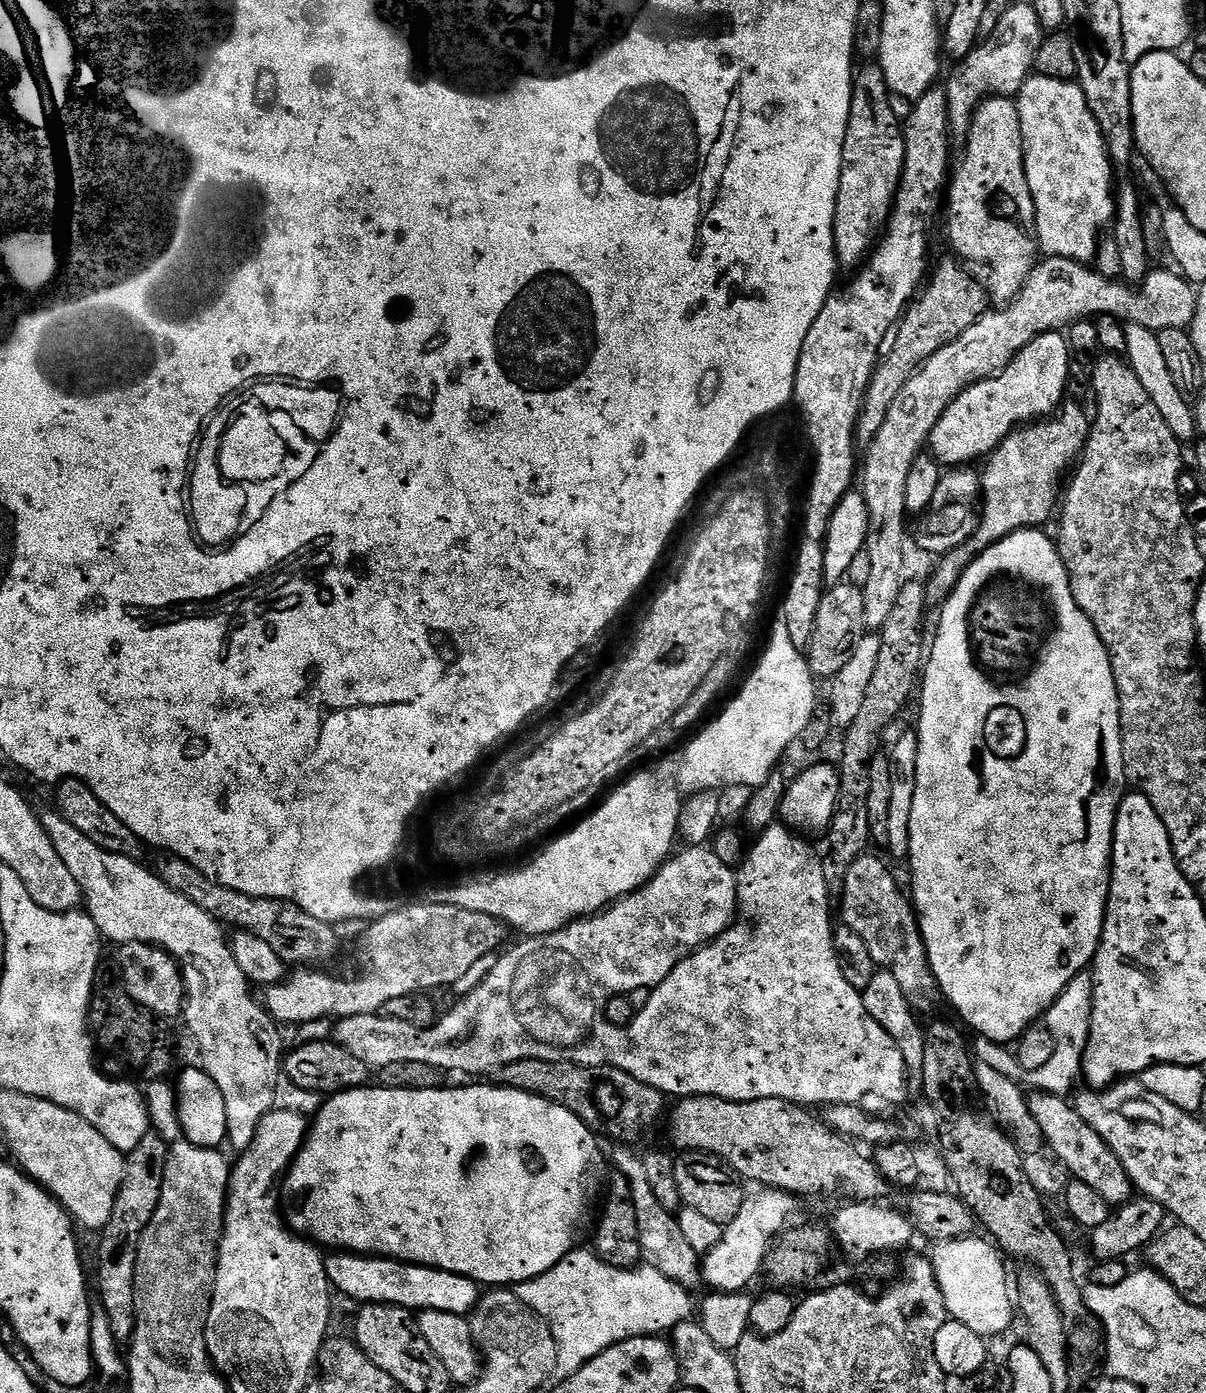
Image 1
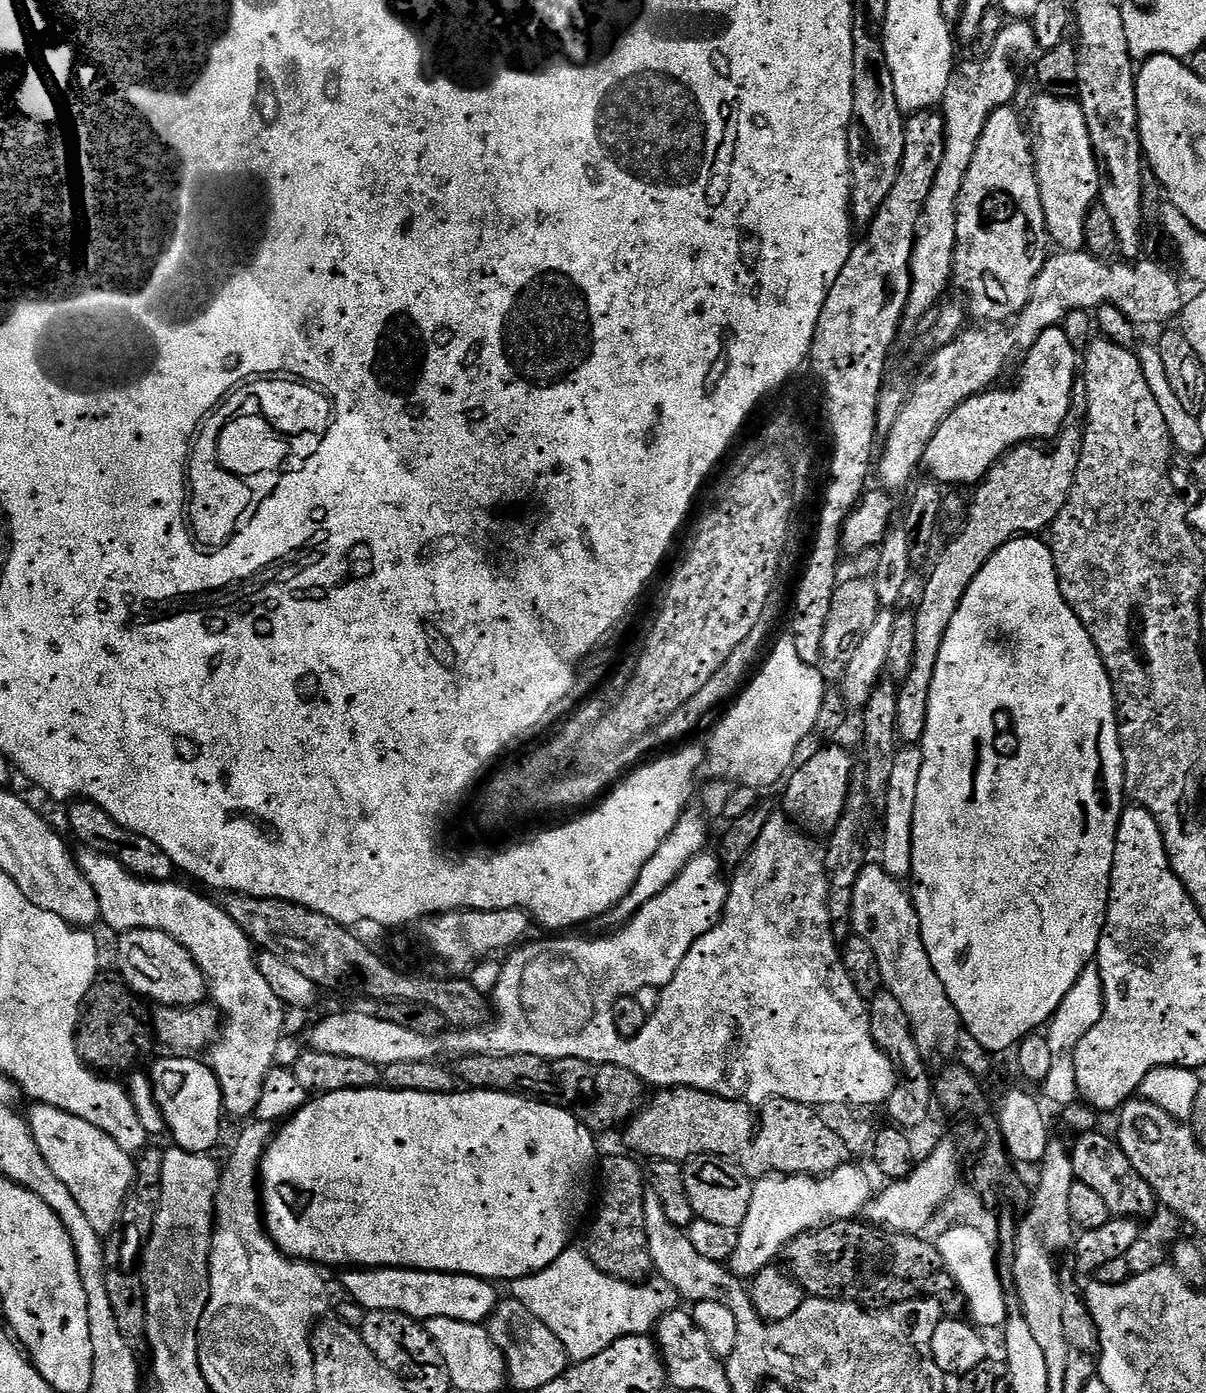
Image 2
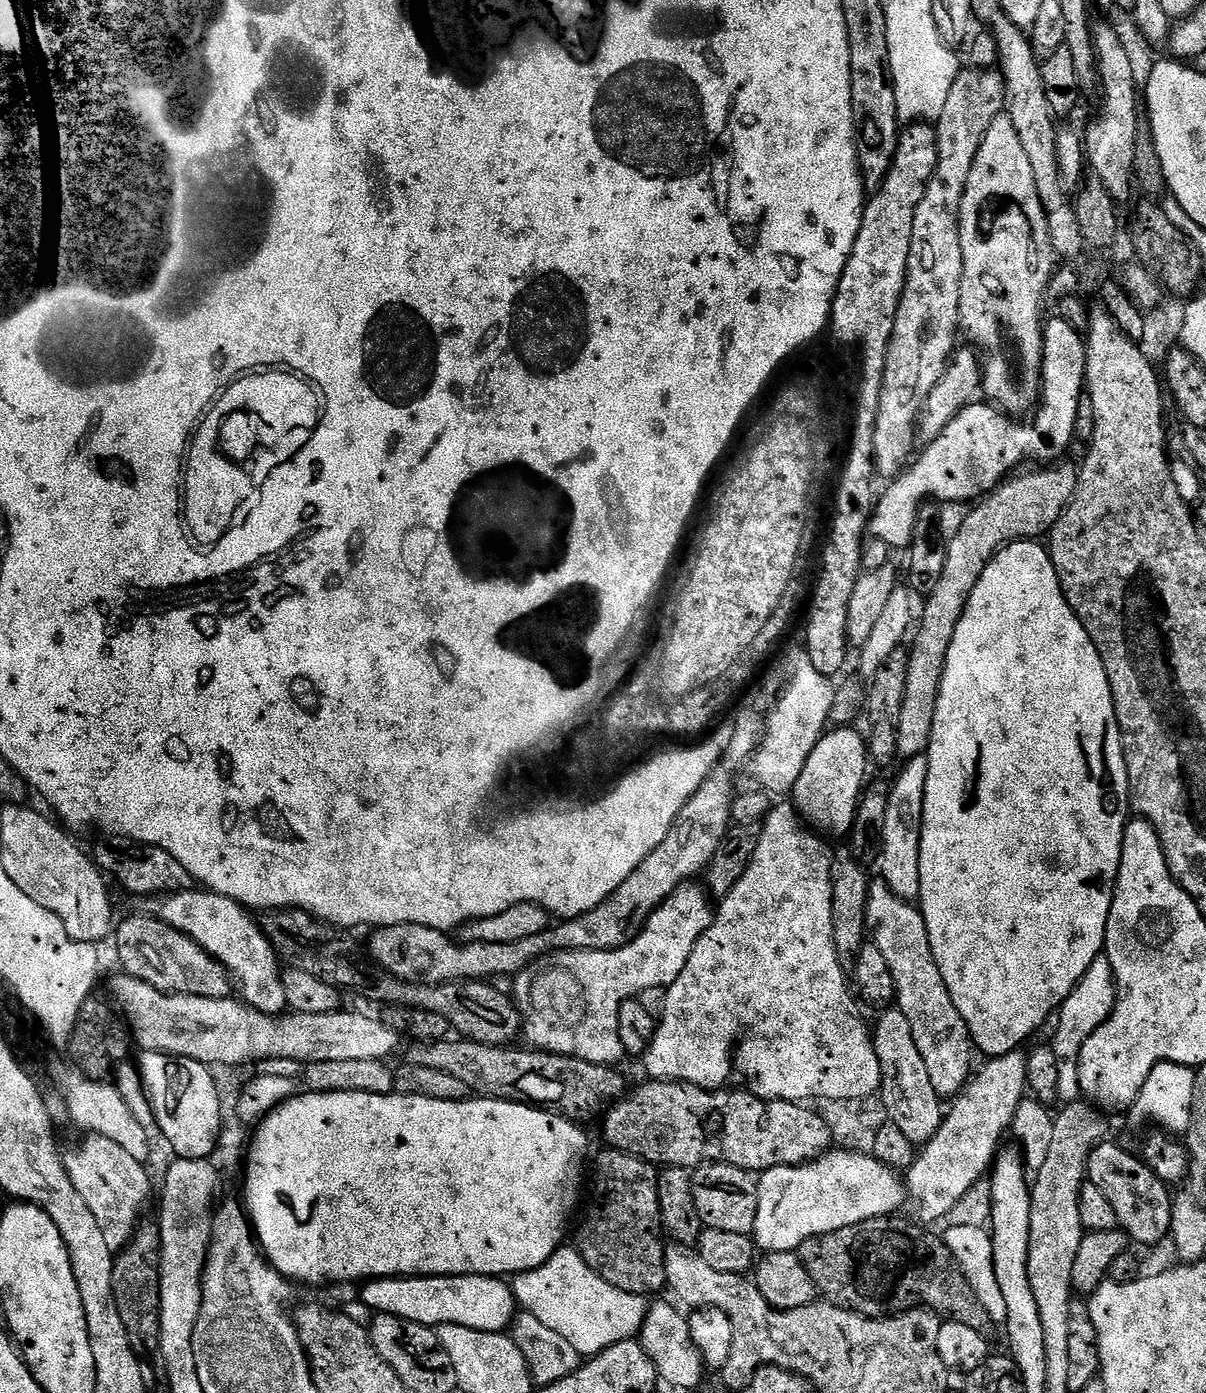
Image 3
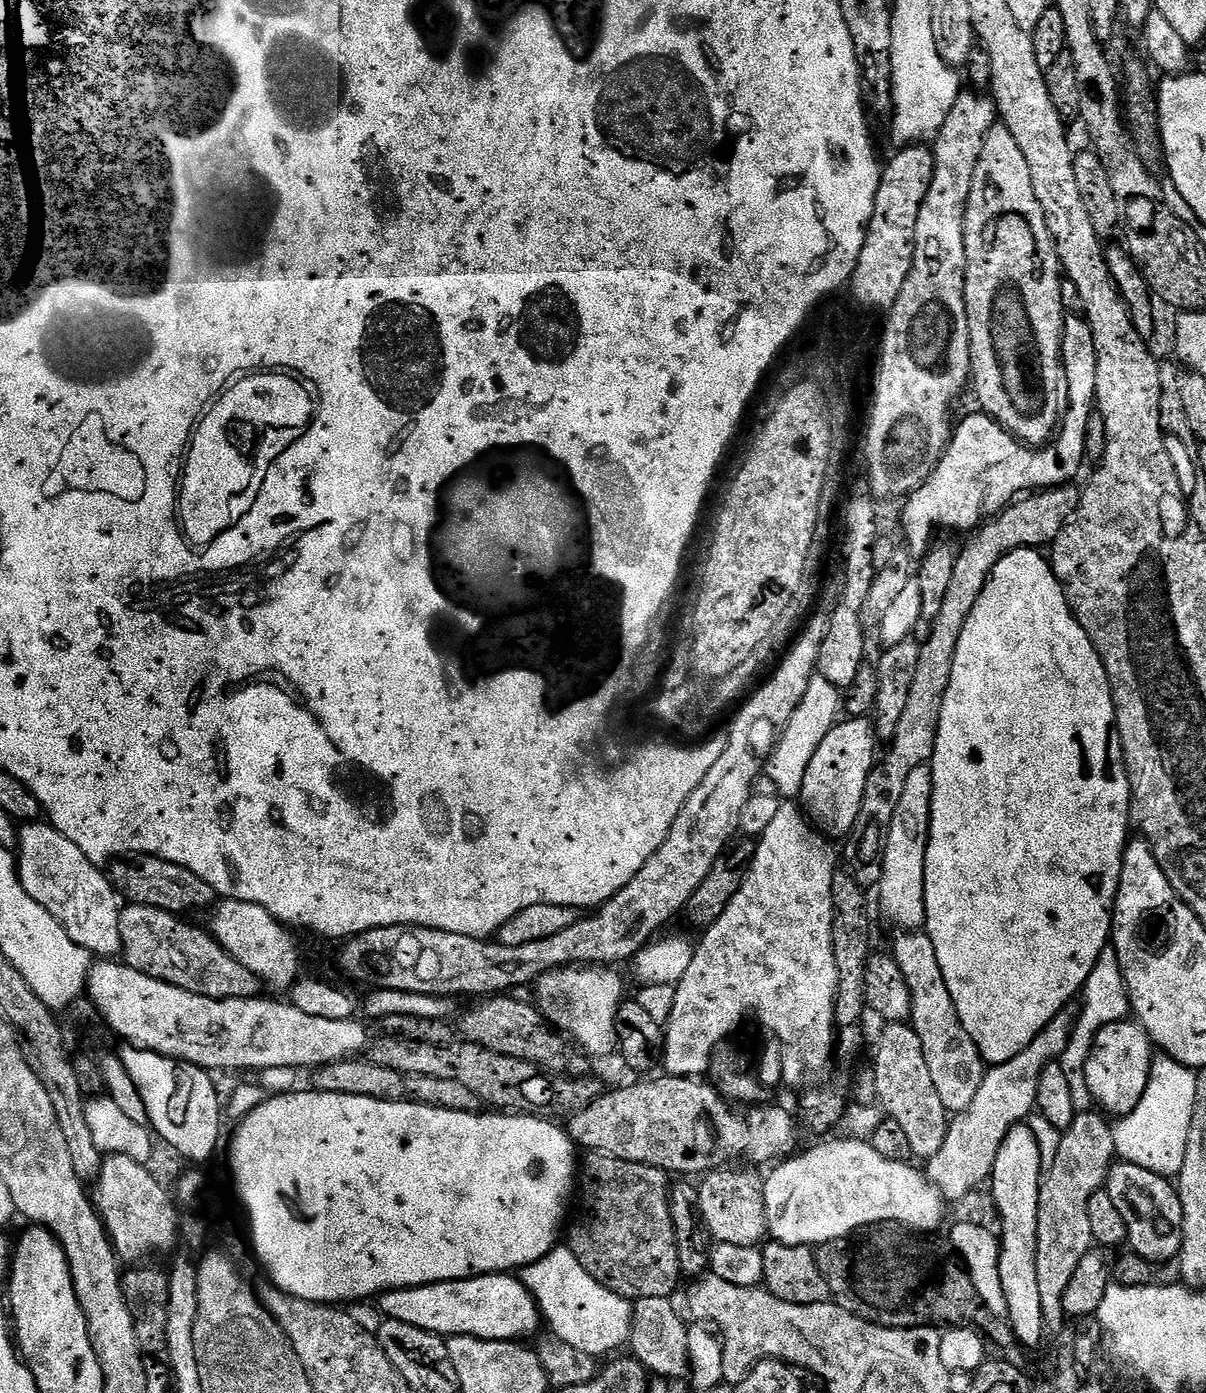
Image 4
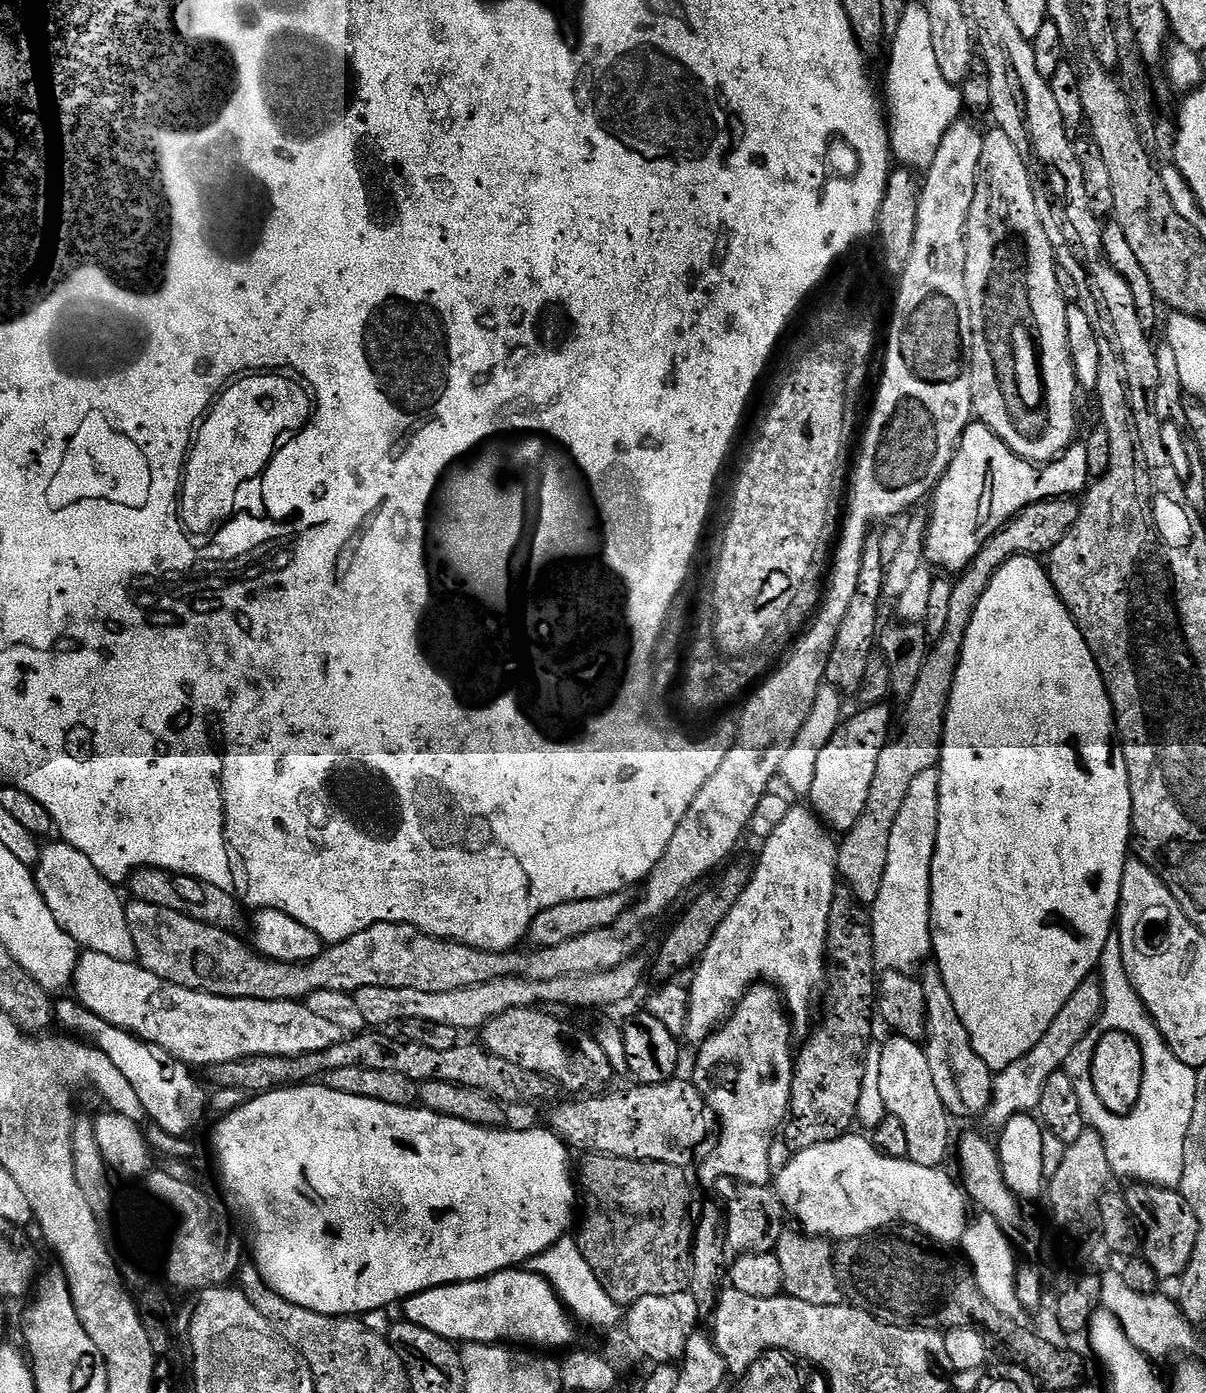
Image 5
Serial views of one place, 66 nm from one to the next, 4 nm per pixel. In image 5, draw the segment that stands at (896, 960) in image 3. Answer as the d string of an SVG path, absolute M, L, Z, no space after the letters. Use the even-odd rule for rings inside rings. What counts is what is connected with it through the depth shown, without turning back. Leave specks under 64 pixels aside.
M935 966L928 967L923 969L925 972L924 976L922 975L928 1011L928 1030L923 1049L930 1062L934 1087L938 1089L938 1098L942 1098L945 1108L953 1117L979 1117L988 1109L988 1103L992 1100L994 1073L986 1066L986 1062L982 1062L982 1058L978 1058L970 1042L970 1034L966 1026L962 1026L962 1018L958 1018L958 1010L954 1010L950 990L946 990L946 982L940 977L940 969Z

